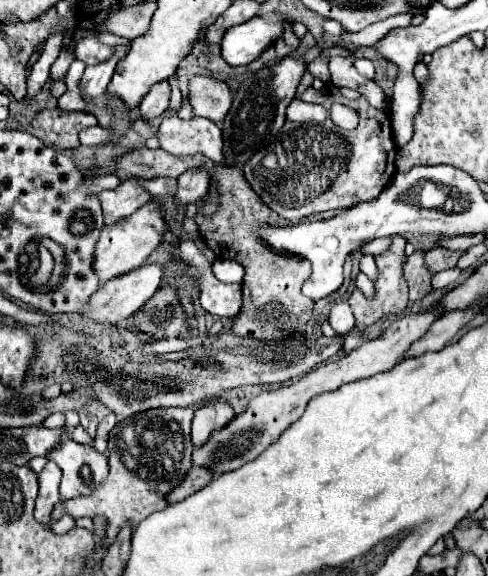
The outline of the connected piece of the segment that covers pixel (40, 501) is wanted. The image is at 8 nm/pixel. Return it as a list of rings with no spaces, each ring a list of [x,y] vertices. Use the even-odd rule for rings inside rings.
[[[48,462],[42,474],[38,476],[40,492],[36,498],[34,518],[42,524],[50,522],[50,510],[54,508],[54,504],[63,502],[59,493],[60,480],[62,480],[62,470],[54,462]]]

